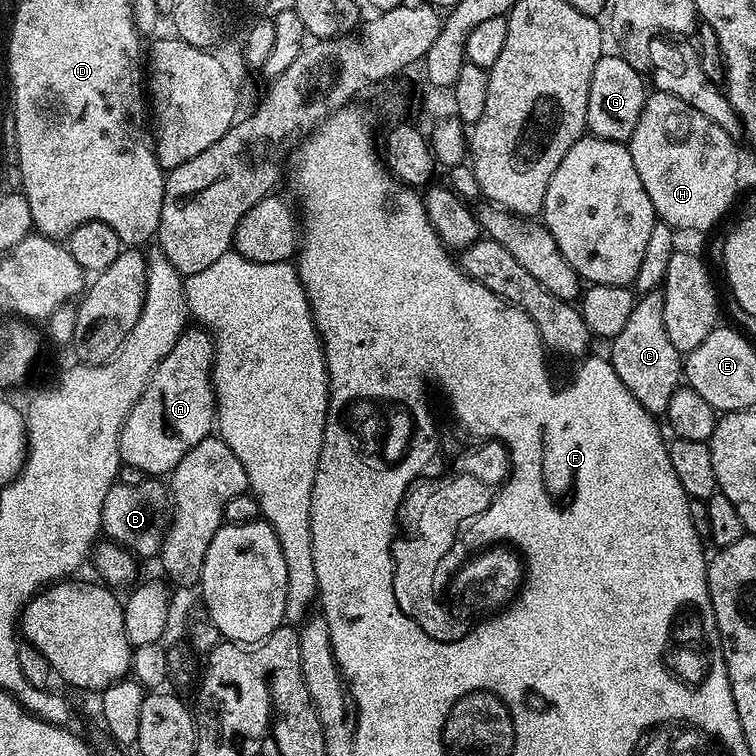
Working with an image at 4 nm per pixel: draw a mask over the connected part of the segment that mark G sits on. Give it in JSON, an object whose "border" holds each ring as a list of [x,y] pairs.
{"border":[[[605,54],[600,57],[598,66],[594,66],[594,74],[590,78],[590,94],[588,95],[587,131],[599,140],[618,140],[626,142],[634,134],[634,126],[638,126],[638,118],[644,109],[646,91],[641,73],[623,55]]]}

